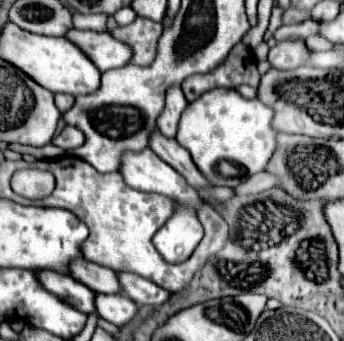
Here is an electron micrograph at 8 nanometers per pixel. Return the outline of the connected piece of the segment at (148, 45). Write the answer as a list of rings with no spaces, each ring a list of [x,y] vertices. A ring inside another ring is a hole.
[[[136,17],[134,23],[126,27],[116,27],[112,31],[112,37],[116,37],[118,41],[126,43],[132,49],[130,63],[138,67],[148,67],[154,61],[160,35],[162,25],[142,17]]]

